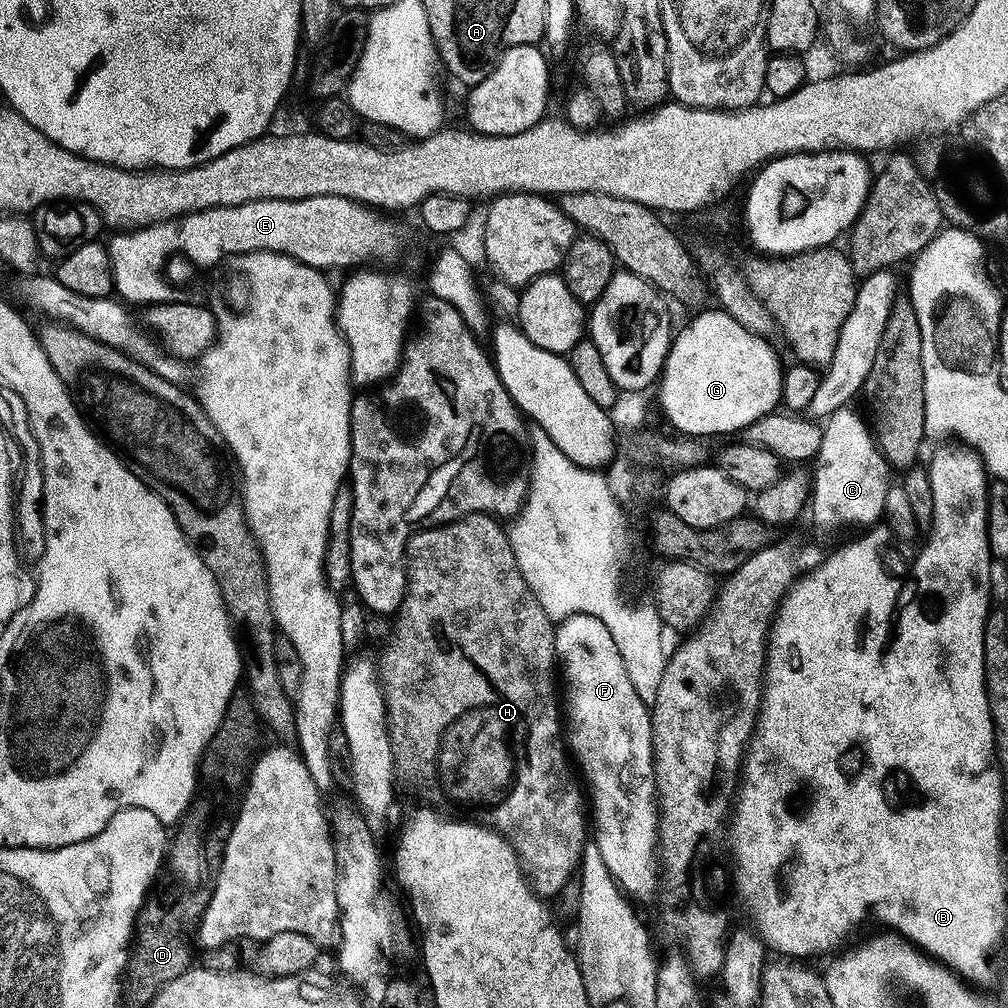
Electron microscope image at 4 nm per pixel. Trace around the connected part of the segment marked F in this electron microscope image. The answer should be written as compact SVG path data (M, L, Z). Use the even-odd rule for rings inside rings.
M572 614L556 627L555 652L566 684L564 701L564 740L571 752L594 814L594 843L624 894L633 901L648 900L660 890L659 797L656 794L656 768L653 762L652 717L649 707L638 696L630 674L622 662L621 651L609 628L596 615Z

